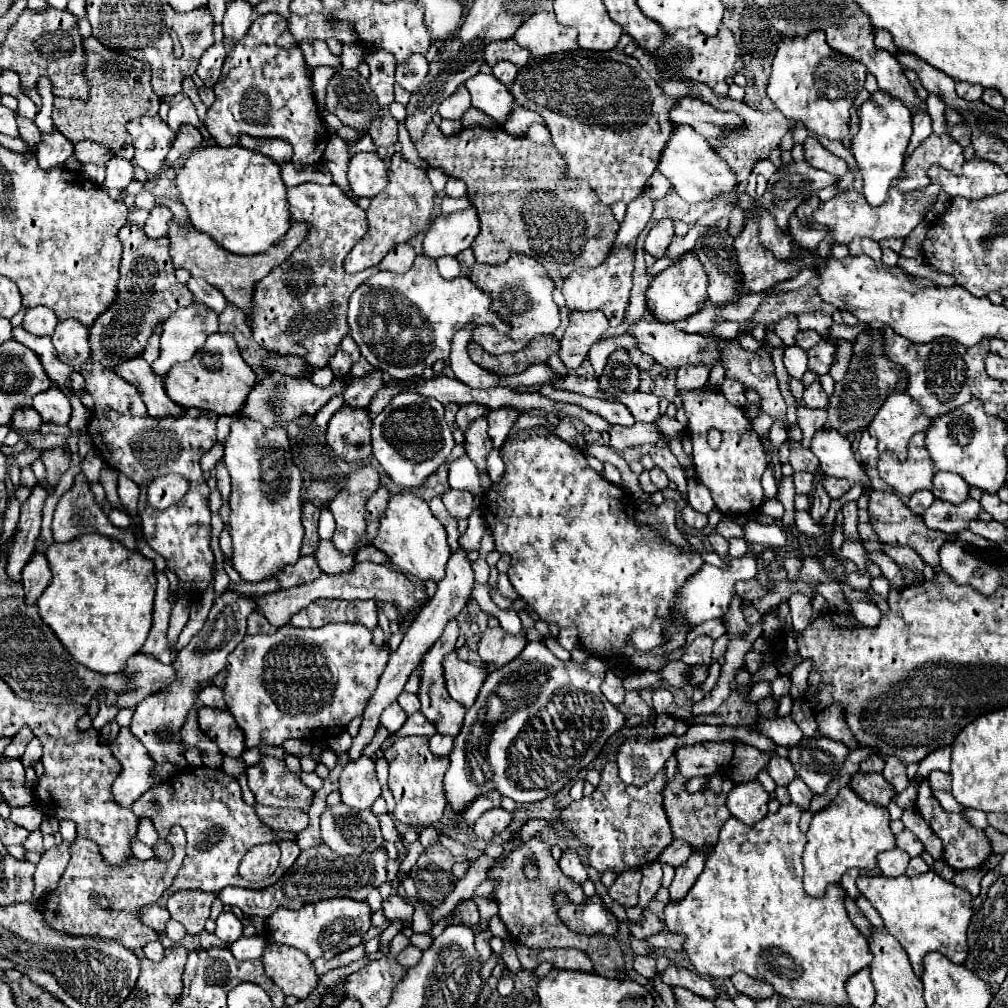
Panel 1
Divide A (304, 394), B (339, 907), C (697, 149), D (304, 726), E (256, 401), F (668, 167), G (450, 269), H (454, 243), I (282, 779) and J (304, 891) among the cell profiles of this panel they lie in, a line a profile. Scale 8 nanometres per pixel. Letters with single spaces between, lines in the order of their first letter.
A E
B
C F
D
G
H
I
J

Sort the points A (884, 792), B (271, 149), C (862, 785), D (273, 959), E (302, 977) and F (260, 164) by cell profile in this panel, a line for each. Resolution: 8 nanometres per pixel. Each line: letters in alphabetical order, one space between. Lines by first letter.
A C
B
D E
F

